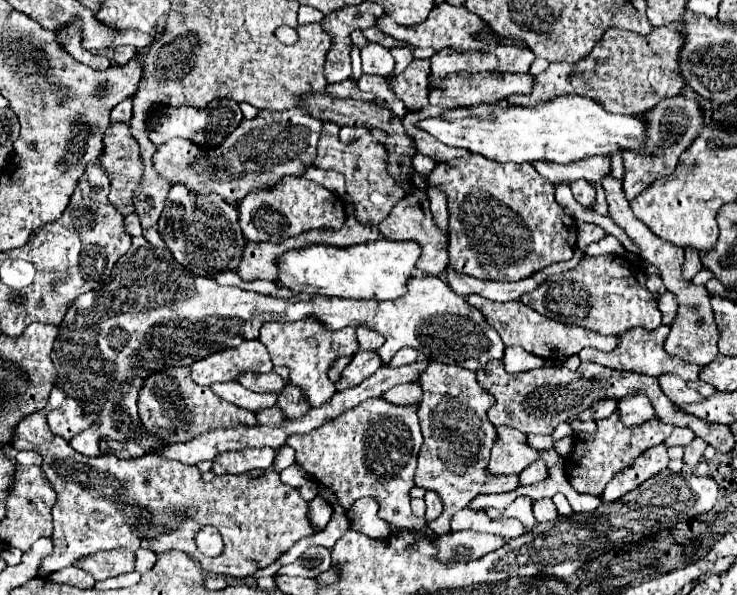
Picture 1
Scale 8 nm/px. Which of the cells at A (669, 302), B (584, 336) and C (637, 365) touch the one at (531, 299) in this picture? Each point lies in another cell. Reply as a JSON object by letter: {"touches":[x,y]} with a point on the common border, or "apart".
{"A":{"touches":[660,310]},"B":{"touches":[565,322]},"C":{"touches":[639,326]}}

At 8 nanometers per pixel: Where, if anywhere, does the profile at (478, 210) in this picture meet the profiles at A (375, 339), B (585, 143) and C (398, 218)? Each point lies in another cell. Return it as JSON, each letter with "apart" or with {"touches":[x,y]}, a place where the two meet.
{"A":"apart","B":{"touches":[501,161]},"C":{"touches":[447,251]}}

